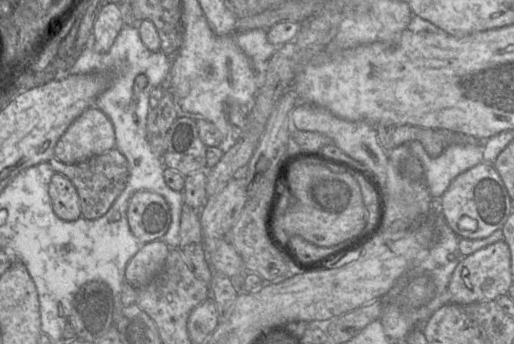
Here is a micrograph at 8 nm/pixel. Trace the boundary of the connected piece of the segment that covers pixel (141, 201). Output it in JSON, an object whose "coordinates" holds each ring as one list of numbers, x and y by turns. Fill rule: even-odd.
{"coordinates":[[141,190,130,198,127,219,133,235,145,244,163,238,171,223,171,212,161,195]]}

